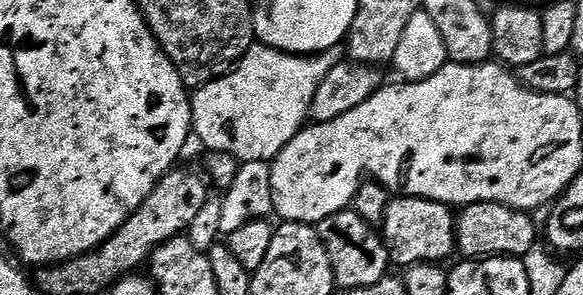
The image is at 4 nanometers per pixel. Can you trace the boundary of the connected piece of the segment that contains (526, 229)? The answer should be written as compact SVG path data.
M494 201L466 205L455 217L456 252L465 259L484 259L490 255L522 259L539 239L538 222L536 225L529 217L532 216L524 209L512 209Z

